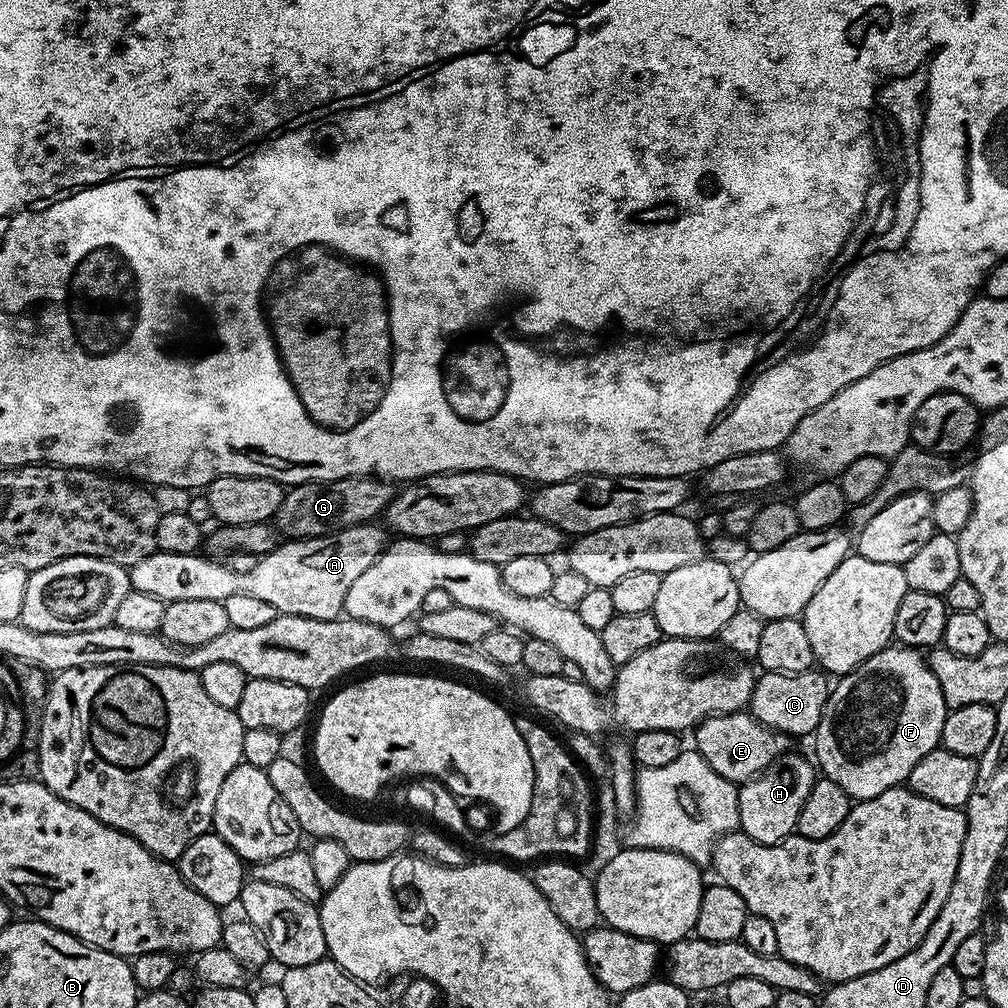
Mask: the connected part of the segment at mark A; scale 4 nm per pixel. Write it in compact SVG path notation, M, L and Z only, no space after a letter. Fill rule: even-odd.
M373 522L316 539L285 539L276 545L273 552L259 557L255 567L242 573L208 554L176 554L158 550L142 558L142 562L131 565L128 577L133 592L154 594L154 598L169 604L207 600L222 602L230 598L230 594L251 594L254 598L270 602L277 613L285 616L334 620L343 613L345 596L351 583L384 551L388 537L384 534L385 529L381 528Z

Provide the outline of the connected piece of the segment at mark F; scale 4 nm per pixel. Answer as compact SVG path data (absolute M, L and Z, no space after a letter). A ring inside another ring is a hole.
M889 646L835 681L814 733L815 763L823 779L838 782L853 801L878 798L878 794L886 790L901 787L910 770L914 770L930 750L941 747L942 726L949 711L942 686L938 678L934 678L934 670L930 670L925 653L918 648Z

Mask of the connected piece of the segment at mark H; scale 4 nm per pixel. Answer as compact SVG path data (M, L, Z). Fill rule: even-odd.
M785 754L775 760L765 772L739 785L738 814L739 831L745 832L754 842L777 844L796 831L798 814L806 802L806 794L818 779L818 768L811 759L804 756Z

